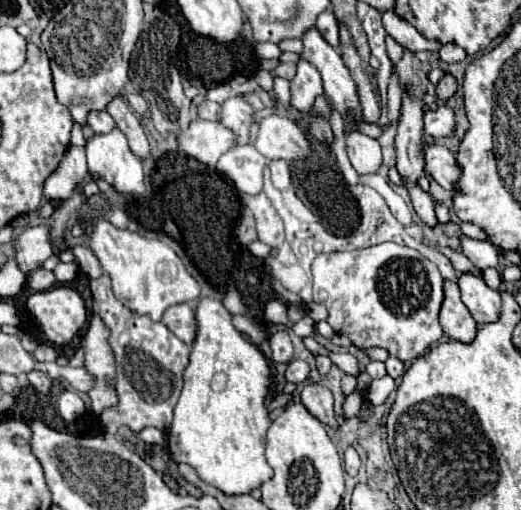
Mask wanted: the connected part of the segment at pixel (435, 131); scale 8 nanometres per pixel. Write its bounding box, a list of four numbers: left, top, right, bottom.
[423,106,455,138]

